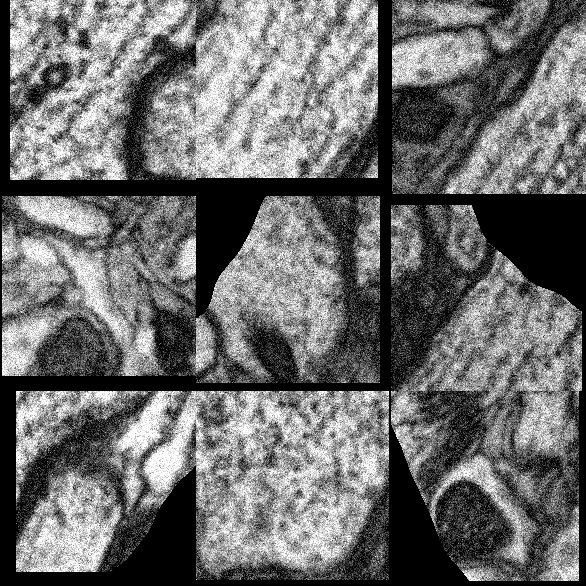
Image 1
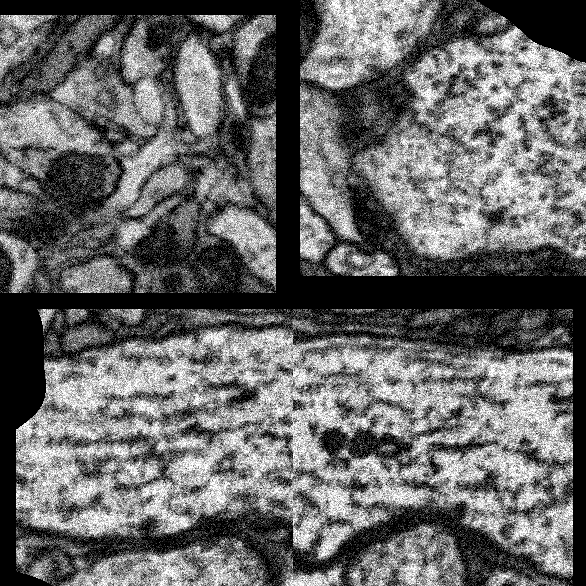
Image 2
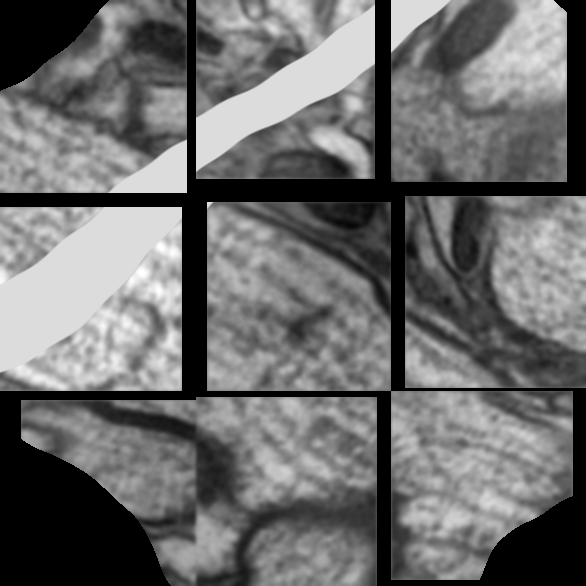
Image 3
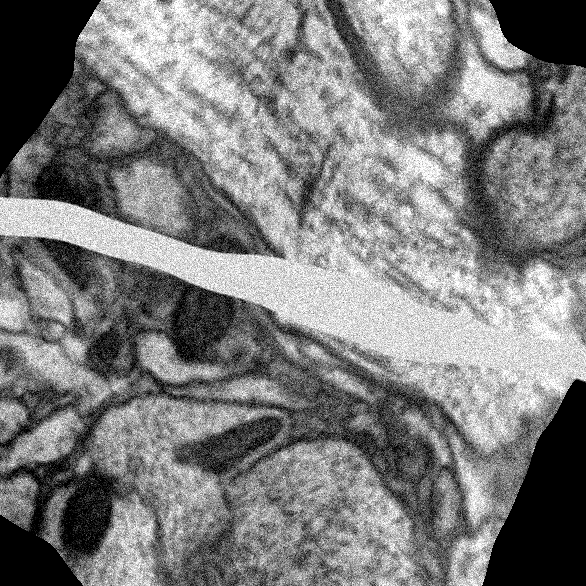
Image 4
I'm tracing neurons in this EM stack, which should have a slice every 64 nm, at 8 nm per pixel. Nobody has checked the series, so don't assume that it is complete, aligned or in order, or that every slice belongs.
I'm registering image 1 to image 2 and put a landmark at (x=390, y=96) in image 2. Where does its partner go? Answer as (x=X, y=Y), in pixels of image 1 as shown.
(x=366, y=303)

